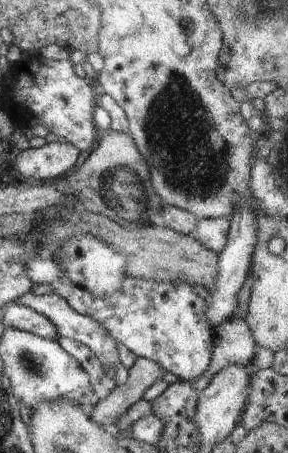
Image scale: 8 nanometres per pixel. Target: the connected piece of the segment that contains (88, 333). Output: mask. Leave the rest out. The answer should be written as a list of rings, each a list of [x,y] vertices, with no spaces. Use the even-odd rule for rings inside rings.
[[[26,292],[19,301],[22,305],[33,309],[44,315],[48,321],[54,327],[56,327],[58,337],[66,337],[66,339],[74,339],[78,343],[82,343],[84,347],[88,347],[94,357],[100,361],[103,370],[107,372],[109,369],[115,369],[119,364],[118,351],[116,350],[116,340],[104,329],[101,324],[94,321],[87,315],[78,313],[75,309],[72,309],[71,305],[68,305],[67,301],[64,301],[58,294],[49,295],[36,295],[34,292]]]

